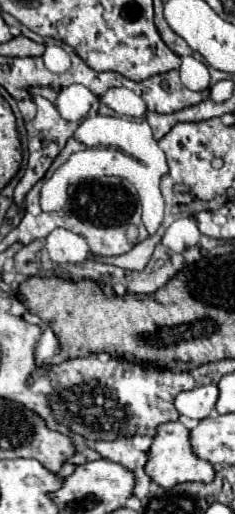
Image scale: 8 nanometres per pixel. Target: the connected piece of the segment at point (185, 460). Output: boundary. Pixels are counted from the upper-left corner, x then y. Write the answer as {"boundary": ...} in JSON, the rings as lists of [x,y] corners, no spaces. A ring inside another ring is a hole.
{"boundary":[[[171,421],[171,423],[163,423],[157,429],[157,435],[153,439],[153,445],[149,449],[149,463],[145,467],[147,475],[161,487],[171,489],[179,483],[187,483],[187,481],[199,481],[199,483],[211,483],[215,479],[215,469],[211,463],[207,463],[205,459],[199,459],[193,451],[191,451],[191,431],[181,423],[181,421]]]}

